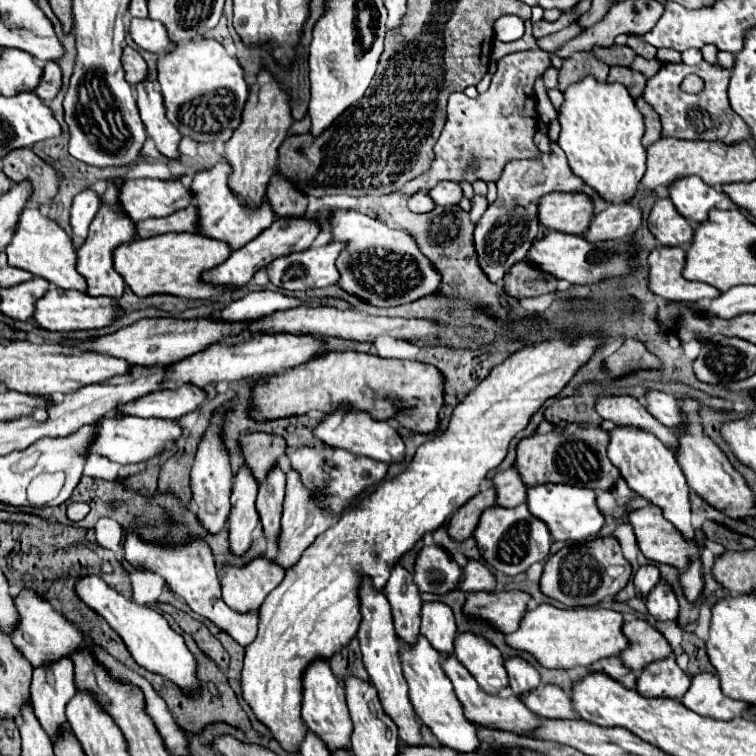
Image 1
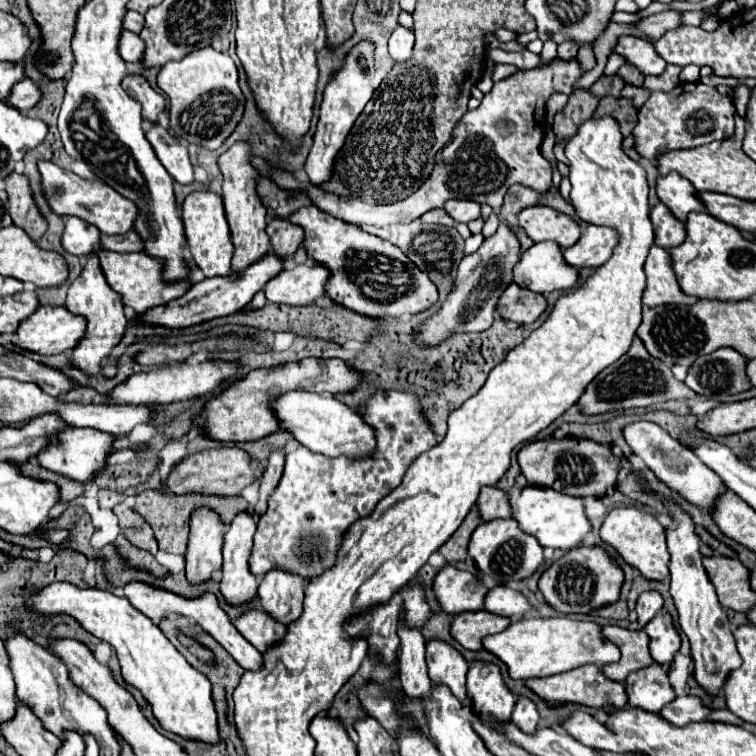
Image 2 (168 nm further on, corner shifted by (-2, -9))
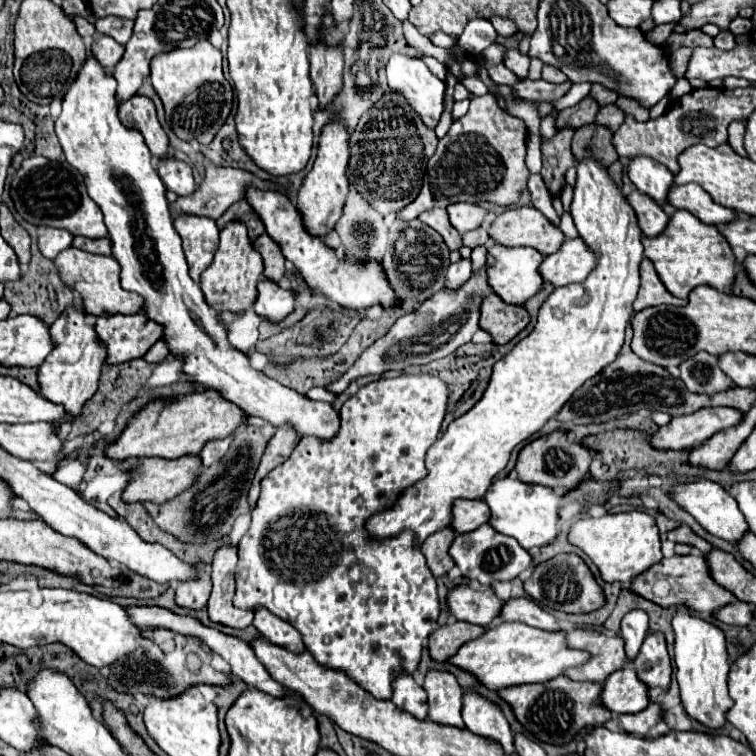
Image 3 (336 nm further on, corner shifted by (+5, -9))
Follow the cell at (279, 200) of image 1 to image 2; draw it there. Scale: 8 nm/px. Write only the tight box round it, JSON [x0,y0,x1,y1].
[267,218,303,260]

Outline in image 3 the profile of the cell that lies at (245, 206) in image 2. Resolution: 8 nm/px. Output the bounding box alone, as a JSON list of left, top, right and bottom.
[200,220,264,312]

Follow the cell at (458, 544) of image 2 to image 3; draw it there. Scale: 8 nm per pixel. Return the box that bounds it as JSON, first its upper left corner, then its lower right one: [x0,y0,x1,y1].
[422,528,456,578]

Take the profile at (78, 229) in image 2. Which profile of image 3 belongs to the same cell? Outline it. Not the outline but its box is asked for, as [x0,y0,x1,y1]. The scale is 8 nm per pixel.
[38,226,74,258]

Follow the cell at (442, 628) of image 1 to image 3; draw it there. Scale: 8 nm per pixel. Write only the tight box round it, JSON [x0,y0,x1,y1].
[422,670,464,728]

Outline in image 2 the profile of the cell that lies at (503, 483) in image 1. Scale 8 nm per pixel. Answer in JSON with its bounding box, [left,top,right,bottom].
[475,486,511,522]

